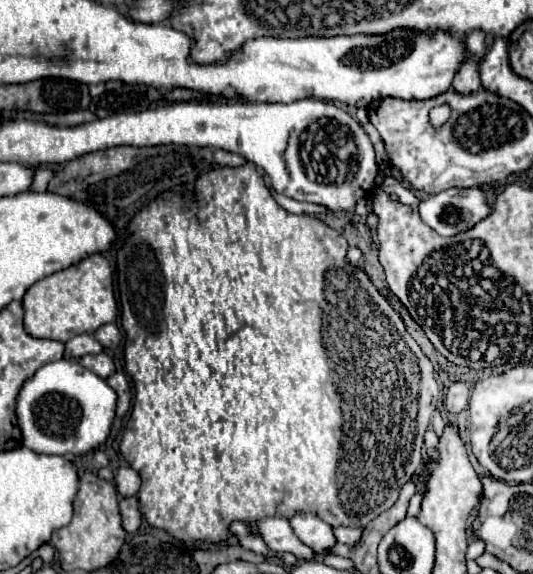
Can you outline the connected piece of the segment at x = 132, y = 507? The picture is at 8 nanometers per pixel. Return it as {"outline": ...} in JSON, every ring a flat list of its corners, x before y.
{"outline":[[125,497,119,501,119,513,121,513,121,521,123,521,123,529,127,533,137,533,139,525,141,525,141,511,139,511,139,503,135,497]]}

